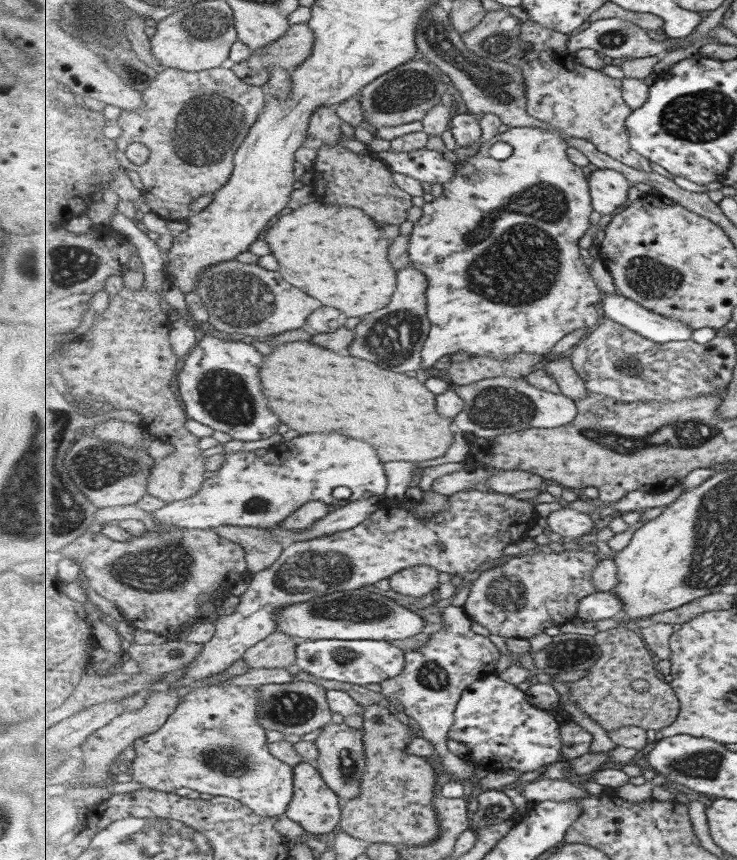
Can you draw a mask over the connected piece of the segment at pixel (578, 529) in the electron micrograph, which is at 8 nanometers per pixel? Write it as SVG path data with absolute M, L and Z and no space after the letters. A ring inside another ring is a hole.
M565 507L553 511L547 516L547 519L551 530L563 537L573 537L575 541L595 528L589 513L579 512L573 508Z

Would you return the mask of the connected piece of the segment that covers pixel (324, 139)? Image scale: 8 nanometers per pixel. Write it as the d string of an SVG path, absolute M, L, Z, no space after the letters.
M323 105L311 117L308 136L318 147L321 144L337 145L341 142L341 124L343 119L338 115L337 106Z

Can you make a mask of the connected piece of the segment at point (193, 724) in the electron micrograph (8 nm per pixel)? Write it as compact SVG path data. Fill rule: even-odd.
M199 684L191 689L191 692L185 694L182 702L179 704L177 711L170 716L167 723L157 732L143 736L134 743L134 751L136 756L130 764L130 773L132 780L141 784L143 789L159 790L161 792L175 792L179 788L190 788L199 793L206 792L213 797L229 797L241 801L244 805L251 807L255 813L263 816L277 817L286 813L289 809L290 802L294 798L294 766L283 762L282 759L276 758L270 752L270 743L265 740L267 738L267 730L260 722L260 692L258 688L249 688L245 686L206 686Z

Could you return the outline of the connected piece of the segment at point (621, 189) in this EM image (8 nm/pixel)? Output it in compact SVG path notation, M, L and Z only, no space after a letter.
M596 169L589 178L594 210L600 215L611 214L627 202L631 182L623 173L613 169Z

